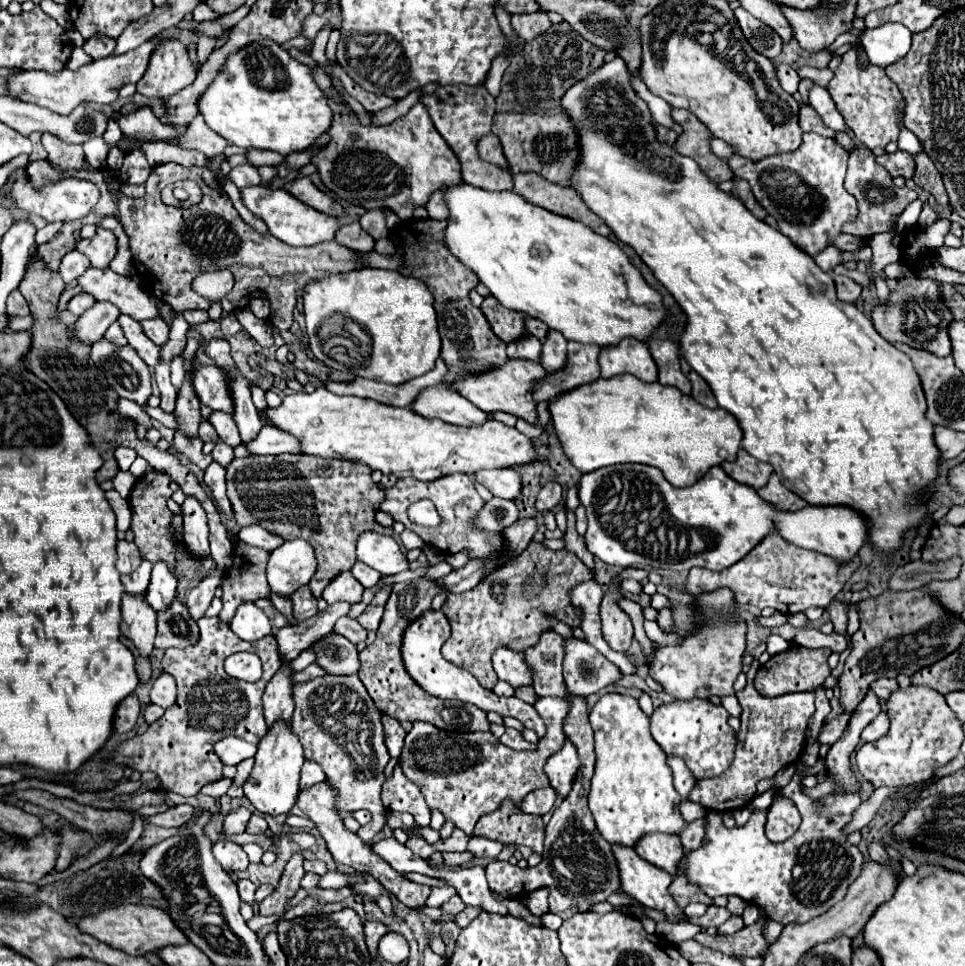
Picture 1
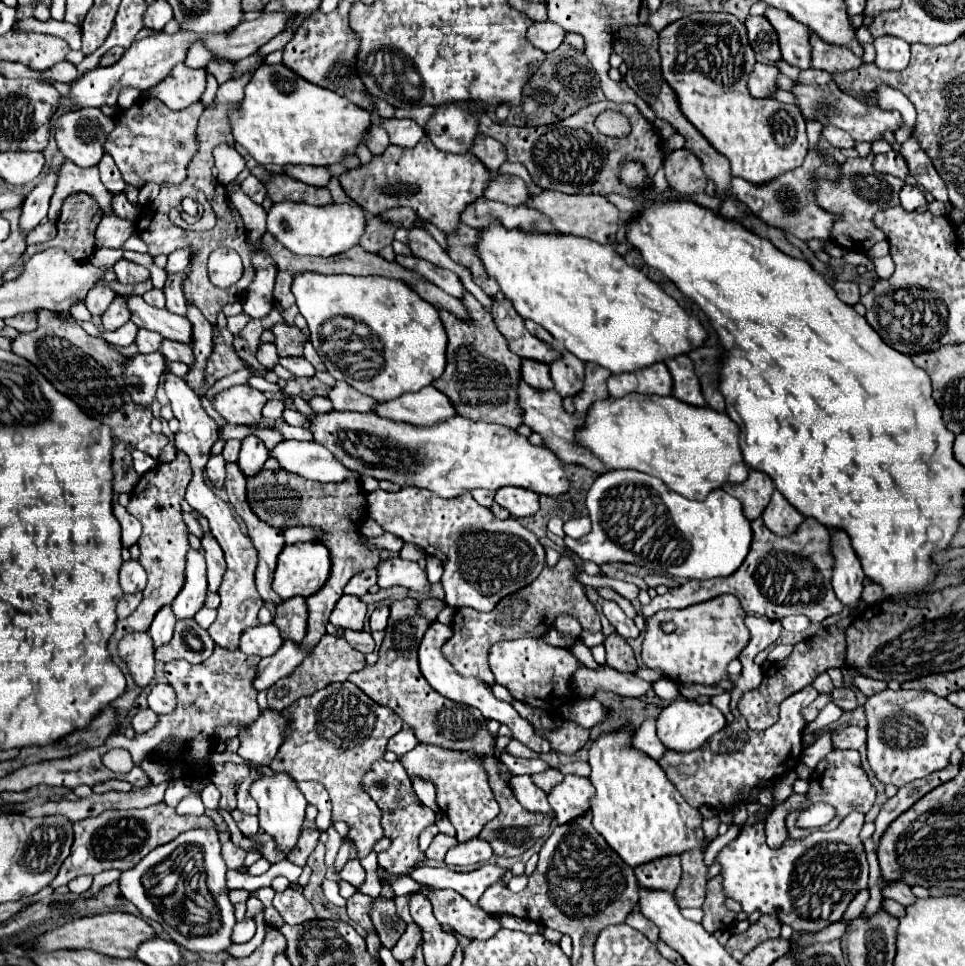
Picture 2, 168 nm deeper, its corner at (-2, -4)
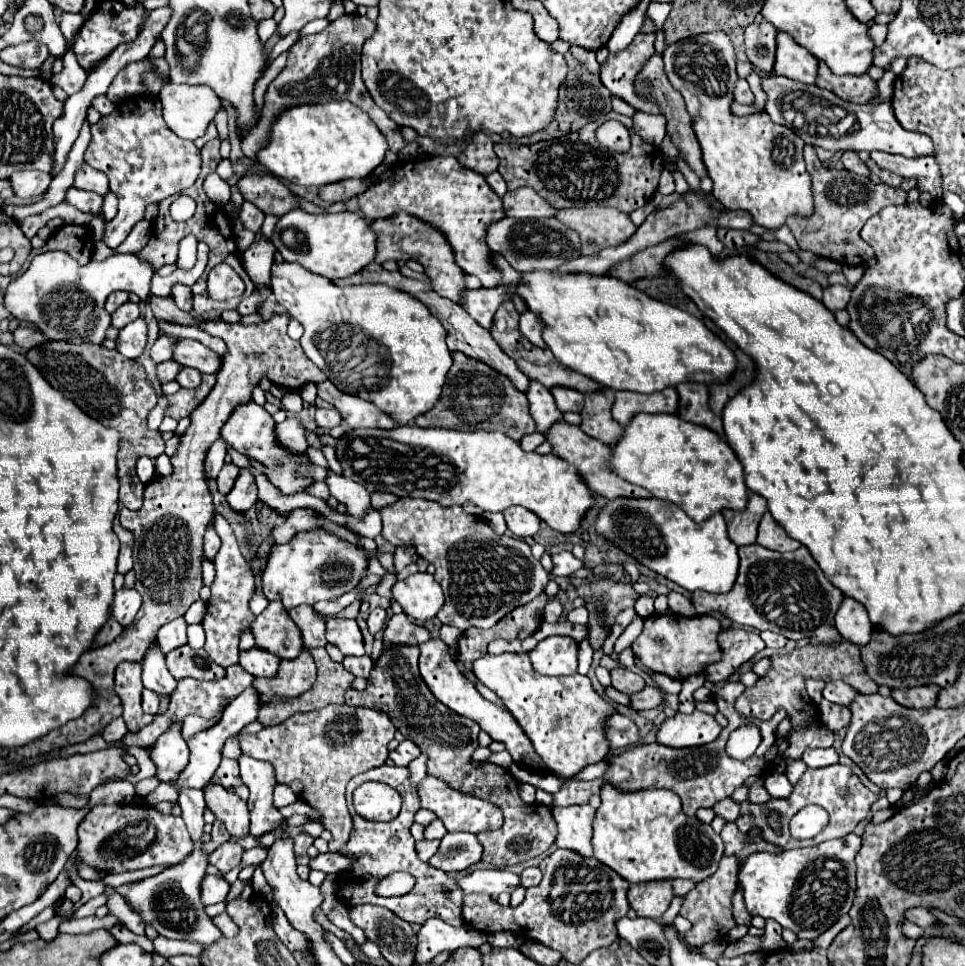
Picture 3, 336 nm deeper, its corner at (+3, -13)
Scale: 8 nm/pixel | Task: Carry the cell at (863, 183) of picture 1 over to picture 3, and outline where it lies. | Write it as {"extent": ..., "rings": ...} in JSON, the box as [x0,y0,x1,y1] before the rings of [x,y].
{"extent":[786,145,908,265],"rings":[[[812,145],[804,147],[804,159],[806,169],[812,177],[812,193],[814,193],[814,215],[808,219],[796,219],[790,217],[786,225],[792,229],[800,249],[812,251],[820,257],[838,261],[842,265],[864,265],[874,257],[874,249],[860,239],[860,229],[864,223],[876,215],[880,209],[888,205],[904,205],[908,193],[900,187],[888,187],[888,185],[876,185],[868,177],[858,177],[850,171],[838,171],[828,169],[820,163],[816,157],[816,151]]]}

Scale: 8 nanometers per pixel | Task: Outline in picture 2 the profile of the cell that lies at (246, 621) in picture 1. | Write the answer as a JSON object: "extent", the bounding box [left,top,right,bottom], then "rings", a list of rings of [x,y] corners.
{"extent":[239,624,283,656],"rings":[[[259,624],[253,628],[247,628],[239,640],[239,648],[245,654],[257,654],[257,656],[271,656],[275,654],[283,644],[283,638],[279,634],[279,628],[275,624]]]}

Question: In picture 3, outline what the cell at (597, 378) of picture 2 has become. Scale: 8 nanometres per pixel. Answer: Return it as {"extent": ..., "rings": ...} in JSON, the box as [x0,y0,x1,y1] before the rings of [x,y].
{"extent":[580,387,624,447],"rings":[[[602,387],[602,391],[590,393],[590,397],[586,397],[586,405],[582,409],[582,425],[580,425],[580,429],[586,435],[600,439],[608,447],[612,447],[624,435],[624,427],[612,419],[612,413],[610,413],[612,405],[614,405],[612,389]]]}

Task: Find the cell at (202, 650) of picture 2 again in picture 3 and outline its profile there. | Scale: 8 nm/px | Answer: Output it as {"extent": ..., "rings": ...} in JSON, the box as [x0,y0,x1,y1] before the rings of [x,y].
{"extent":[166,645,226,681],"rings":[[[184,645],[182,649],[174,649],[174,653],[168,653],[166,665],[176,679],[194,677],[212,681],[212,679],[222,679],[226,675],[226,671],[220,665],[214,665],[214,661],[206,657],[204,649],[190,649],[188,645]]]}

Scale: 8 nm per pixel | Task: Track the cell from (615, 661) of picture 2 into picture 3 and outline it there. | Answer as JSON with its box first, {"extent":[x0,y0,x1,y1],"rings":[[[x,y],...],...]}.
{"extent":[612,667,646,695],"rings":[[[616,667],[612,671],[612,687],[618,689],[620,693],[634,695],[634,693],[638,693],[638,691],[642,691],[646,687],[646,681],[638,673],[632,673],[628,669]]]}

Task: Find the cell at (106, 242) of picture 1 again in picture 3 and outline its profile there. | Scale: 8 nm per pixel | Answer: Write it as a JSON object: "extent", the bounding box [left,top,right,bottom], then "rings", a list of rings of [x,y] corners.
{"extent":[86,95,200,249],"rings":[[[136,95],[116,103],[114,111],[102,117],[90,127],[92,141],[86,149],[86,163],[102,171],[110,179],[110,191],[118,197],[120,209],[114,221],[106,223],[104,243],[116,249],[132,231],[132,227],[144,219],[144,211],[152,203],[182,193],[200,175],[200,149],[180,139],[162,119],[162,105],[158,97]]]}

